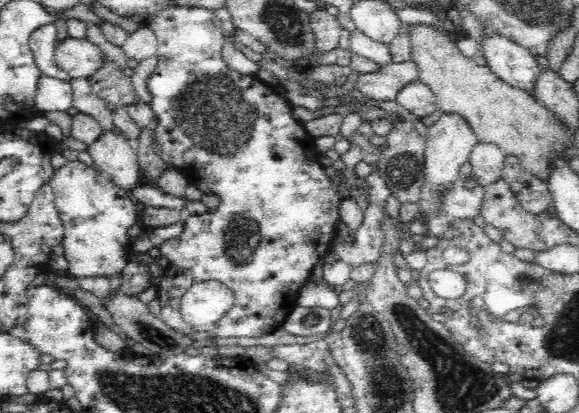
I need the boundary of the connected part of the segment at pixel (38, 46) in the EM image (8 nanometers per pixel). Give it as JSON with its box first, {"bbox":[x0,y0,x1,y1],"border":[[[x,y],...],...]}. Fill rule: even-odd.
{"bbox":[29,23,70,81],"border":[[[51,23],[36,29],[29,38],[35,56],[35,64],[47,77],[70,81],[70,75],[55,64],[55,47],[58,43],[57,28]]]}

